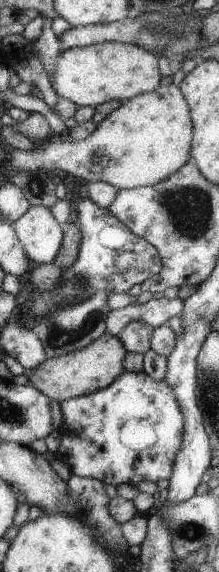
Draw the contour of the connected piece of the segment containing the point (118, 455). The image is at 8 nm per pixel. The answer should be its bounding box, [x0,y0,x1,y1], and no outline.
[55,370,185,486]

